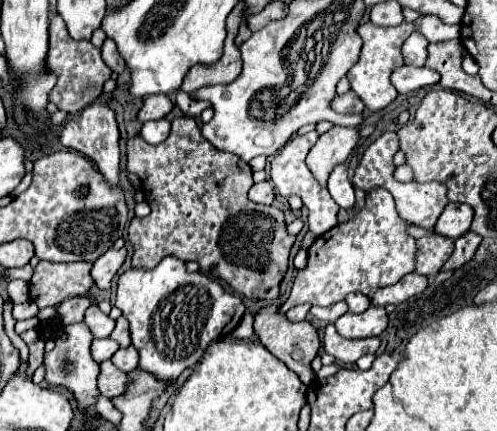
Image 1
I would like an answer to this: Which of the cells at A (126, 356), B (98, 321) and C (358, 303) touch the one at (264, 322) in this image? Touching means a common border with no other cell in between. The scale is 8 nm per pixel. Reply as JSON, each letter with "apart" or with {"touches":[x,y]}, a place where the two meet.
{"A":"apart","B":"apart","C":"apart"}

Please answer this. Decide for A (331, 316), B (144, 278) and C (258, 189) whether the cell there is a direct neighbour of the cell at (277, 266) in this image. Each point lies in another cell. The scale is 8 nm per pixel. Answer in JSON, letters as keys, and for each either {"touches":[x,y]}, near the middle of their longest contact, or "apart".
{"A":"apart","B":{"touches":[222,283]},"C":{"touches":[254,201]}}

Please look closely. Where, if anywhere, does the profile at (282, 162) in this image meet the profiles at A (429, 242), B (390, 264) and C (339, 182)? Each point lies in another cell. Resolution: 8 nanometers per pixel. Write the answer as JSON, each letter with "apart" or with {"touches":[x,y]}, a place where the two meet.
{"A":"apart","B":{"touches":[327,230]},"C":{"touches":[332,198]}}

